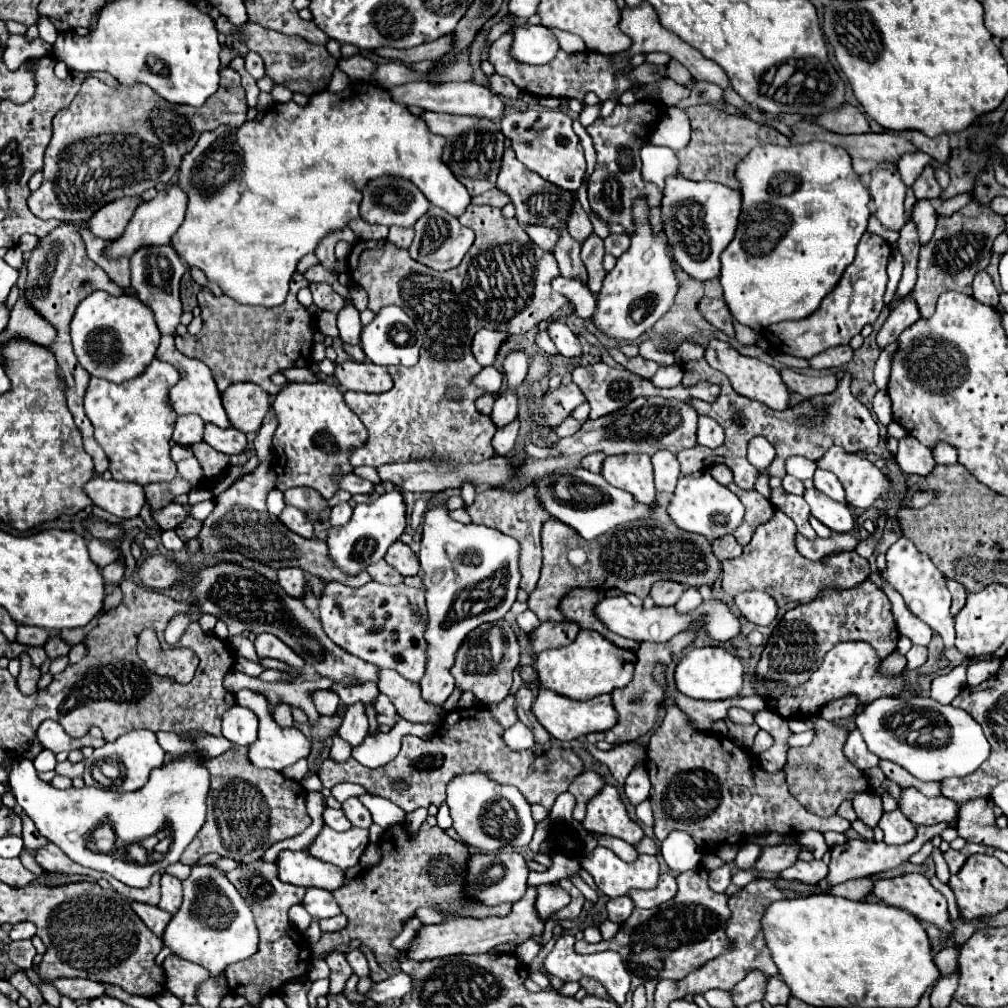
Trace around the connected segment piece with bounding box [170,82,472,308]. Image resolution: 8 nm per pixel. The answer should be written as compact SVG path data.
M352 82L348 86L348 96L340 96L330 94L328 90L314 94L310 98L308 106L298 106L296 102L288 102L288 104L276 103L277 107L268 111L262 122L256 120L248 120L248 124L242 124L242 128L216 128L212 132L204 132L198 140L198 144L192 148L190 154L184 156L182 160L182 168L180 168L180 188L184 188L188 192L188 210L186 210L186 218L182 222L182 226L178 228L178 232L172 236L172 246L174 250L180 254L180 258L192 266L202 270L208 280L218 282L224 290L226 296L238 300L240 304L258 304L258 306L266 306L266 308L274 308L280 306L286 300L286 292L288 292L288 282L292 278L292 274L296 272L296 264L304 254L312 254L318 246L318 242L322 240L322 236L330 234L332 230L344 228L348 226L350 220L358 218L358 204L362 200L360 194L360 186L366 184L366 180L370 178L378 178L384 174L394 174L394 176L402 176L406 180L410 180L412 184L418 186L418 190L424 192L424 196L428 198L430 204L446 210L452 216L460 216L466 212L466 208L470 206L470 194L468 190L452 176L450 168L446 168L446 164L442 164L440 152L442 152L442 136L434 136L432 132L428 132L424 120L420 116L414 116L408 112L408 108L404 104L394 104L390 100L388 90L382 90L376 84L366 84L366 82Z

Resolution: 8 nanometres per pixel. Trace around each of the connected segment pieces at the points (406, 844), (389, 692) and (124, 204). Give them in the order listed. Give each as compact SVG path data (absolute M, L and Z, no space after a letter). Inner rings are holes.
M396 824L388 828L380 838L380 848L384 852L378 866L364 870L354 880L346 882L334 898L342 908L342 914L348 918L348 926L340 932L322 934L320 942L312 946L314 958L322 952L336 948L338 944L348 944L358 938L364 946L368 946L378 964L394 962L400 958L400 952L392 948L390 940L400 934L406 920L410 920L420 906L434 906L444 910L450 916L472 916L472 918L488 918L488 916L508 916L512 904L500 904L494 908L486 908L474 900L466 900L462 894L466 862L470 858L466 844L452 840L446 832L436 826L422 824L418 836L410 836L404 824Z
M378 670L378 688L392 700L398 714L408 722L438 724L446 716L446 712L440 706L428 704L420 696L420 686L416 682L402 678L396 670Z
M118 198L106 206L102 206L88 222L90 232L100 238L118 238L126 230L130 218L134 216L142 198Z

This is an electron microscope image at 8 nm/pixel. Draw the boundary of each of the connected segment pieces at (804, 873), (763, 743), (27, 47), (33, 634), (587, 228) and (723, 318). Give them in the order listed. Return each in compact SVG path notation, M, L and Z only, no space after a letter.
M798 860L794 866L790 866L788 870L780 872L776 878L782 880L790 880L790 882L804 882L804 884L818 884L822 878L828 876L828 866L820 860L812 860L812 862L802 862Z
M760 730L760 732L758 732L754 738L751 751L754 755L759 755L768 750L770 746L772 746L772 736L770 736L768 732Z
M12 34L6 42L6 50L4 50L4 64L10 72L18 70L26 60L32 60L34 56L46 56L52 52L52 46L44 40L32 40L28 42L24 36L16 36Z
M20 624L18 628L18 642L24 644L24 646L44 646L46 640L48 640L50 632L48 630L42 630L42 628L26 628Z
M574 196L574 204L570 208L570 216L566 220L566 228L568 228L570 236L574 236L578 242L586 242L586 238L592 234L592 224L588 220L588 214L582 210L576 196Z
M704 298L702 304L700 304L700 308L702 308L702 314L706 316L706 320L712 326L716 326L718 330L722 330L726 336L734 338L734 324L732 324L734 318L732 318L732 314L730 314L730 310L728 310L728 306L726 306L724 300Z

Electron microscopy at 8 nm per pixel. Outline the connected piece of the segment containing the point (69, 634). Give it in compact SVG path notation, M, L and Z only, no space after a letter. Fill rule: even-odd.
M98 616L86 626L86 628L72 628L72 630L60 630L60 638L66 642L66 644L70 644L70 646L74 646L74 644L80 644L82 642L82 636L94 626L98 622Z

